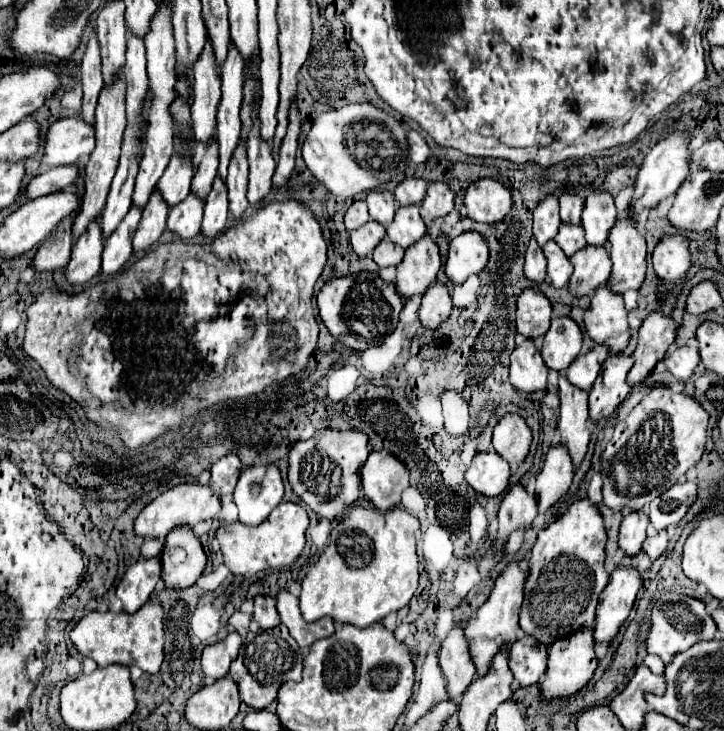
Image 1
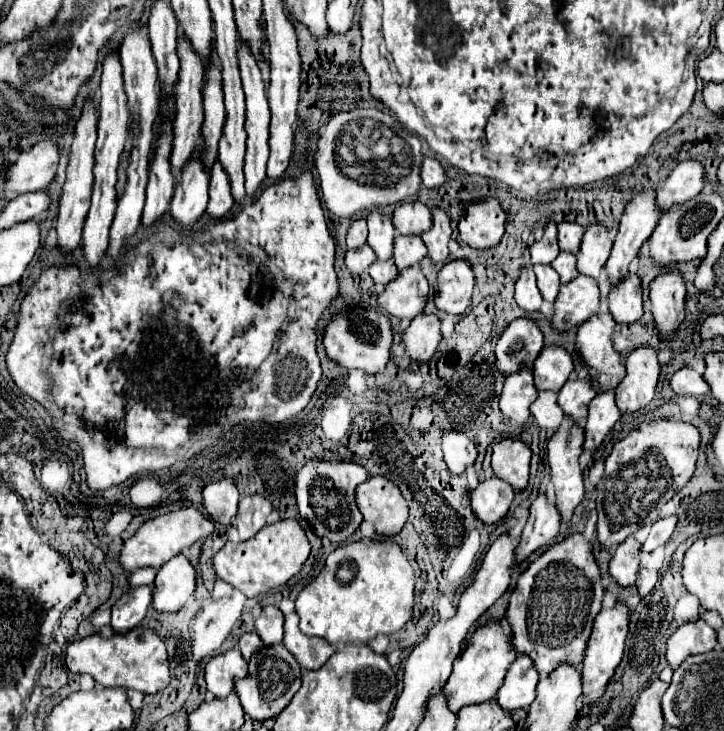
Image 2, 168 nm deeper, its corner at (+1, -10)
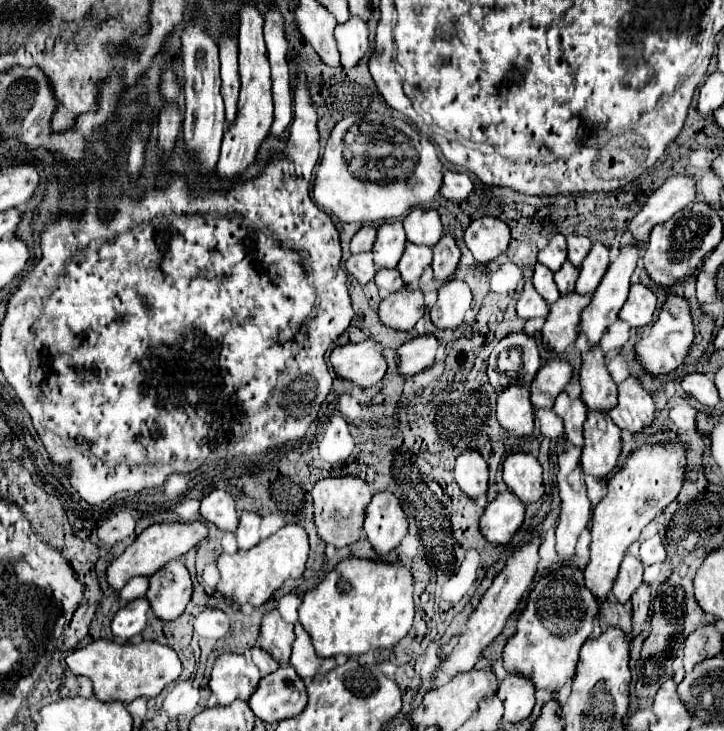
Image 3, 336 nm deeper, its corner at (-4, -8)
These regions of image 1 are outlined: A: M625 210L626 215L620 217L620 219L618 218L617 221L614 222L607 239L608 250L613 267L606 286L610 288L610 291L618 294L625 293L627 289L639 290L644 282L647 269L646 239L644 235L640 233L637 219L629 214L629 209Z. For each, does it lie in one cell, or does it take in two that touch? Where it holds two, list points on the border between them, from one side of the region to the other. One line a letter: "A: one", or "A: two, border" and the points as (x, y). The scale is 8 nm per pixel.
A: one

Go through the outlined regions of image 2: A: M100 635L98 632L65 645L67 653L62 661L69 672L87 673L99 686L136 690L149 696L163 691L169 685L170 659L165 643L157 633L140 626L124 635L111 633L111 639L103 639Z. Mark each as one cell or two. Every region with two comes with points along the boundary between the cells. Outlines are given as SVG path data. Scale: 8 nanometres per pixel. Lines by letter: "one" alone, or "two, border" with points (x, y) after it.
A: one

